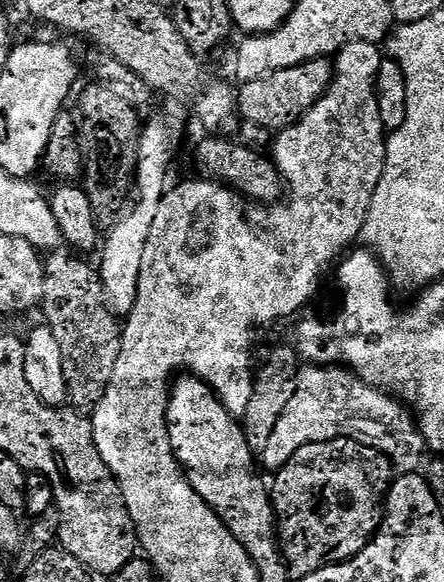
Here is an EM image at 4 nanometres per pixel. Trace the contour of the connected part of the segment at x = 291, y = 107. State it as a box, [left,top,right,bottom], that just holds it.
[237,57,333,131]

